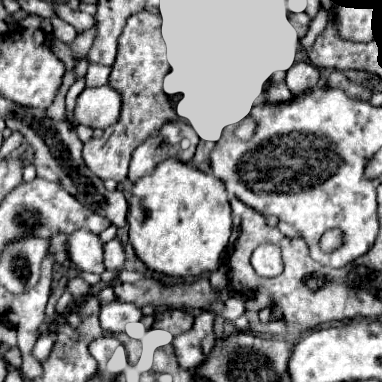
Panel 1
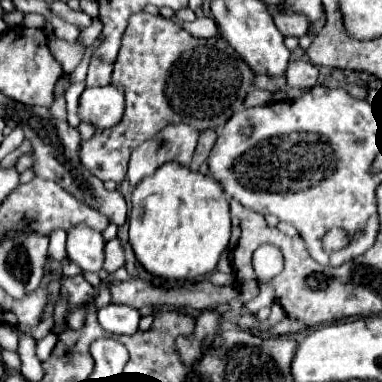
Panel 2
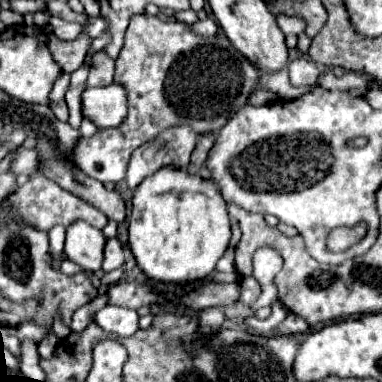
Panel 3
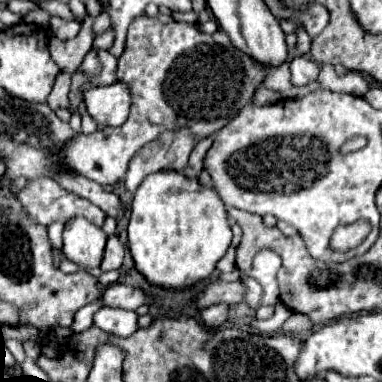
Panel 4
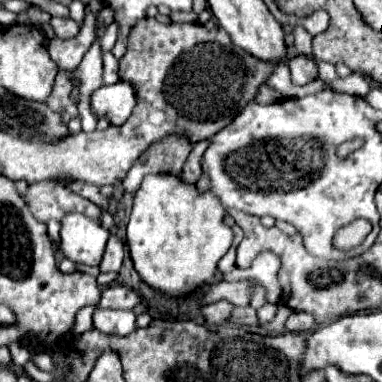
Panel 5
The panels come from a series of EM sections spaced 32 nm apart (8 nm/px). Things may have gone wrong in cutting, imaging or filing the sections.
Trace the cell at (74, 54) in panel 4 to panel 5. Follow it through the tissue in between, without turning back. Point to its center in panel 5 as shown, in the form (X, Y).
(67, 54)

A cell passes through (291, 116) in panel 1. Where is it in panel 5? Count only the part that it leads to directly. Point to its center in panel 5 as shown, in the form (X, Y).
(280, 161)

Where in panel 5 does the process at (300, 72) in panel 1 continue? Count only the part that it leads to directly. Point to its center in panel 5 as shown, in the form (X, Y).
(304, 71)

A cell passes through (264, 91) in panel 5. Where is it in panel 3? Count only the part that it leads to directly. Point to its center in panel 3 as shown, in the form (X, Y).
(260, 97)

